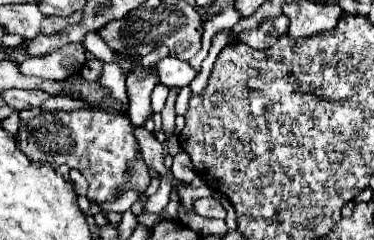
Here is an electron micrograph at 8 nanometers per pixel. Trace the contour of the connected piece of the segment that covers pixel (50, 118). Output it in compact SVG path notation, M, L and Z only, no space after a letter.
M94 110L46 112L38 114L36 118L22 120L16 142L20 152L26 154L32 162L46 162L52 168L66 164L80 170L92 188L94 202L112 202L112 196L116 196L116 188L120 188L120 194L130 188L142 192L150 184L150 176L146 174L146 166L140 158L138 142L134 138L134 130L126 116L114 116Z

